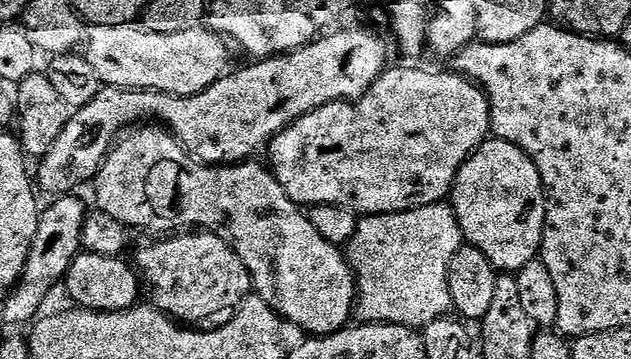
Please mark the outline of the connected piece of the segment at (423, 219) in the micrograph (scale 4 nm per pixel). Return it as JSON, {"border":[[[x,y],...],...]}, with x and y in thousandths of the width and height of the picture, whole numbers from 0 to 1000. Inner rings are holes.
{"border":[[[710,565],[642,593],[572,602],[548,713],[567,774],[567,861],[577,869],[575,891],[667,911],[708,886],[710,861],[718,858],[710,797],[713,721],[719,721],[731,680],[729,607]]]}

